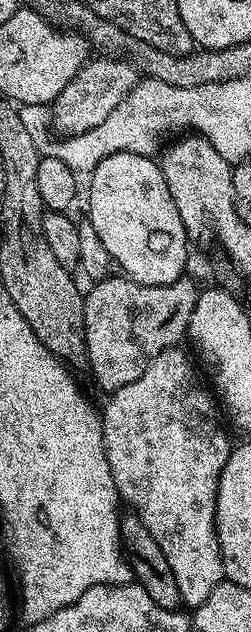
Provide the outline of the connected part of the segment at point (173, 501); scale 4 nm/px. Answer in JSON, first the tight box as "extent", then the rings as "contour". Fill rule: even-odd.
{"extent":[102,347,234,607],"contour":[[[173,347],[162,351],[162,355],[158,355],[134,383],[126,383],[126,387],[111,394],[104,409],[102,405],[102,420],[104,450],[119,500],[123,504],[125,501],[132,508],[129,510],[146,523],[146,531],[150,531],[158,547],[162,547],[162,555],[166,555],[166,563],[170,563],[170,571],[174,571],[181,602],[185,606],[199,607],[214,595],[214,587],[225,580],[222,551],[216,534],[216,496],[222,467],[226,467],[226,459],[234,445],[228,442],[229,430],[218,416],[213,394],[206,388],[193,358],[188,358],[182,350]]]}

